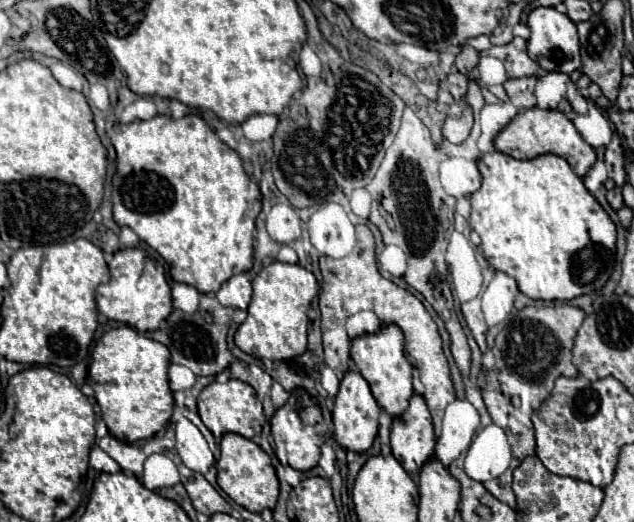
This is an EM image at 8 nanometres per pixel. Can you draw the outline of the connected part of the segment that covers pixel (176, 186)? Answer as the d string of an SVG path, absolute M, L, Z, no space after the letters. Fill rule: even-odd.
M157 115L149 121L133 121L129 125L121 125L117 123L114 128L109 131L108 136L115 147L117 173L113 177L113 219L119 227L127 225L131 227L141 241L145 241L149 247L153 247L169 265L169 275L173 281L177 283L185 283L185 285L193 285L197 287L199 293L217 293L219 287L231 279L237 273L245 273L253 267L253 229L255 229L255 217L259 215L262 208L262 194L256 182L247 177L247 173L243 171L243 161L237 155L237 151L233 151L231 147L227 147L225 143L221 143L221 139L215 135L213 129L207 127L207 123L199 117L199 115L187 115L183 119L171 119L167 115Z

